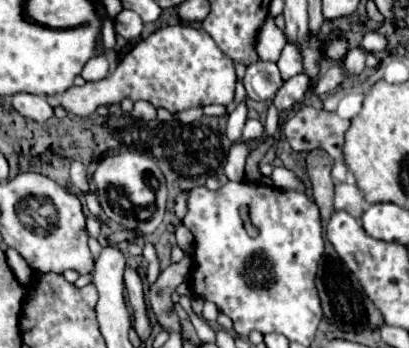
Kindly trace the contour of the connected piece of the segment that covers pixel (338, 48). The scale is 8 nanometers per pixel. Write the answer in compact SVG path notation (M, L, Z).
M333 36L329 44L323 44L323 52L327 56L331 56L333 60L341 60L345 56L345 52L347 52L347 42L339 40L337 36Z

